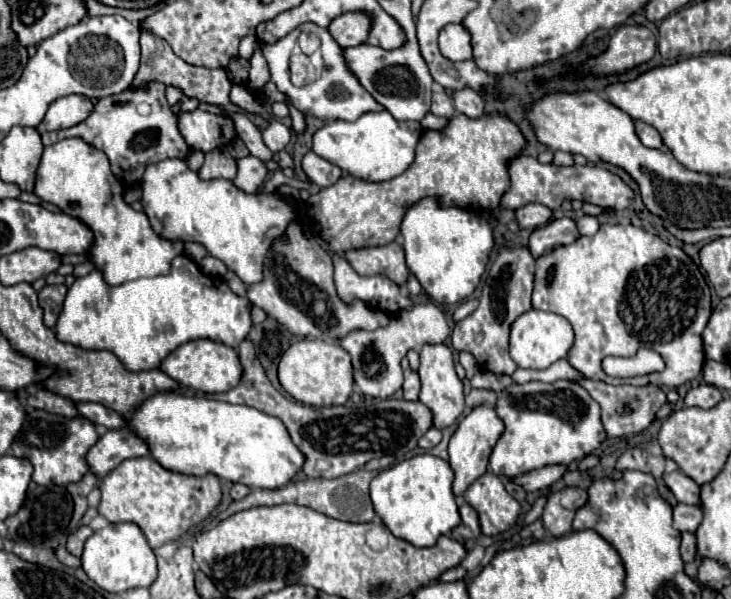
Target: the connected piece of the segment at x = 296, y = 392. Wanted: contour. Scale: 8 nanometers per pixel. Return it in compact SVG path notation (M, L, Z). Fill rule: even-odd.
M297 341L293 343L287 353L283 353L279 361L279 383L281 387L297 401L313 407L329 407L329 405L343 405L353 389L353 367L349 353L339 347L337 343L325 341Z

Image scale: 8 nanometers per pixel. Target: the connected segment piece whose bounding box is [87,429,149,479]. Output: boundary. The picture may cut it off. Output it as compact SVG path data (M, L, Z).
M129 429L107 431L87 453L89 471L99 479L105 477L111 469L115 469L121 461L131 457L147 457L147 445Z

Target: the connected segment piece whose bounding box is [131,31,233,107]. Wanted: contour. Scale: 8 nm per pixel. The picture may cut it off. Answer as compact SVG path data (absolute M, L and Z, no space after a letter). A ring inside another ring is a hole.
M143 31L141 33L141 67L135 75L135 83L131 85L131 89L139 89L139 87L143 87L151 81L159 81L163 85L175 85L175 87L183 89L183 93L187 97L195 97L203 103L219 105L219 107L225 107L229 103L229 91L231 91L231 85L233 85L229 81L225 69L207 69L207 67L189 65L187 61L183 61L181 57L177 57L171 51L167 41L153 35L151 31Z

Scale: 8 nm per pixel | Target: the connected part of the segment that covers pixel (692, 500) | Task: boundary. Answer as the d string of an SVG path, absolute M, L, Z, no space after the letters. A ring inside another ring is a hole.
M673 471L673 473L663 473L663 481L665 485L673 491L675 499L679 503L687 503L687 505L699 505L699 485L689 479L685 473L681 471Z

